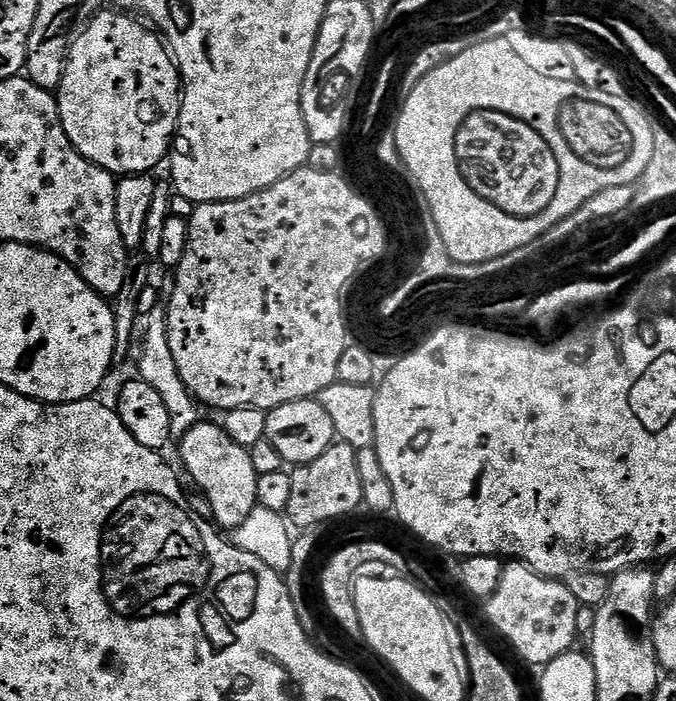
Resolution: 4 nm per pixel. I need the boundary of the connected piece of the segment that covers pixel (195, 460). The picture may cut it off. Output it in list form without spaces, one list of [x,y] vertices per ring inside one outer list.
[[[199,422],[186,435],[178,440],[180,460],[188,471],[188,476],[200,487],[202,495],[212,507],[211,519],[221,529],[237,528],[246,520],[246,514],[257,508],[258,476],[250,462],[246,448],[238,446],[234,438],[224,433],[219,423]]]

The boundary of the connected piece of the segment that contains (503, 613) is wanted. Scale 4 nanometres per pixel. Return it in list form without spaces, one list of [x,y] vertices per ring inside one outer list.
[[[509,559],[504,564],[502,574],[498,578],[498,586],[494,594],[490,594],[483,605],[482,612],[490,615],[497,633],[512,643],[512,648],[528,664],[543,666],[549,664],[554,658],[573,651],[576,640],[576,631],[580,628],[580,612],[582,606],[570,594],[567,583],[563,579],[543,576],[534,571],[523,560]]]

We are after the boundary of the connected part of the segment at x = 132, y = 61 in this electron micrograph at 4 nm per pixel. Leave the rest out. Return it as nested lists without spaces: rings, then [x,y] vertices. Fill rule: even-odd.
[[[108,11],[97,12],[72,42],[58,89],[60,121],[72,145],[92,164],[120,178],[148,174],[165,163],[176,134],[182,95],[180,71],[165,41],[147,23],[139,24],[124,12]]]

